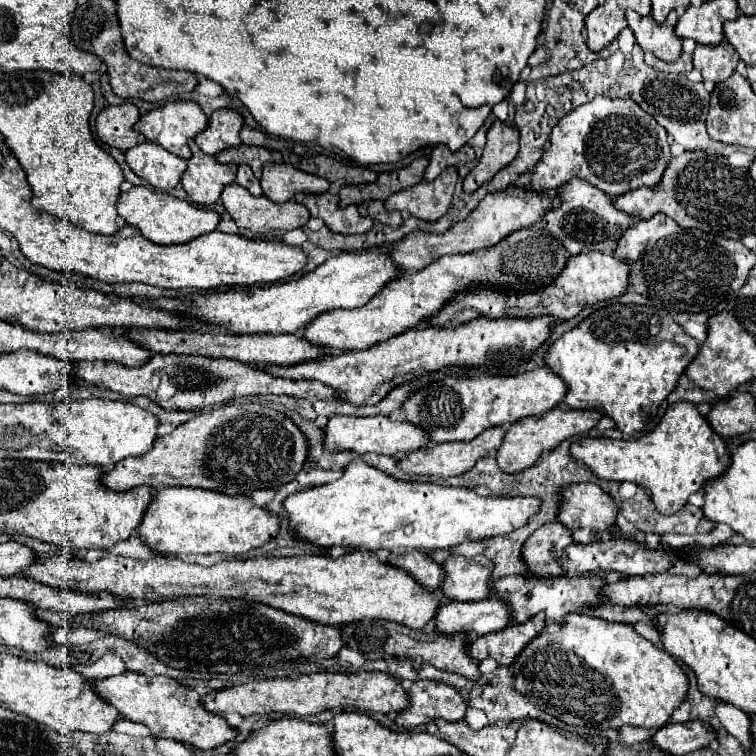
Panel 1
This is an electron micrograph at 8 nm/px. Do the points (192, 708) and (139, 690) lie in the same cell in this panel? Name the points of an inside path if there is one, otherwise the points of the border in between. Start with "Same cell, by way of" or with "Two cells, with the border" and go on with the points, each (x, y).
Same cell, by way of (168, 704)

